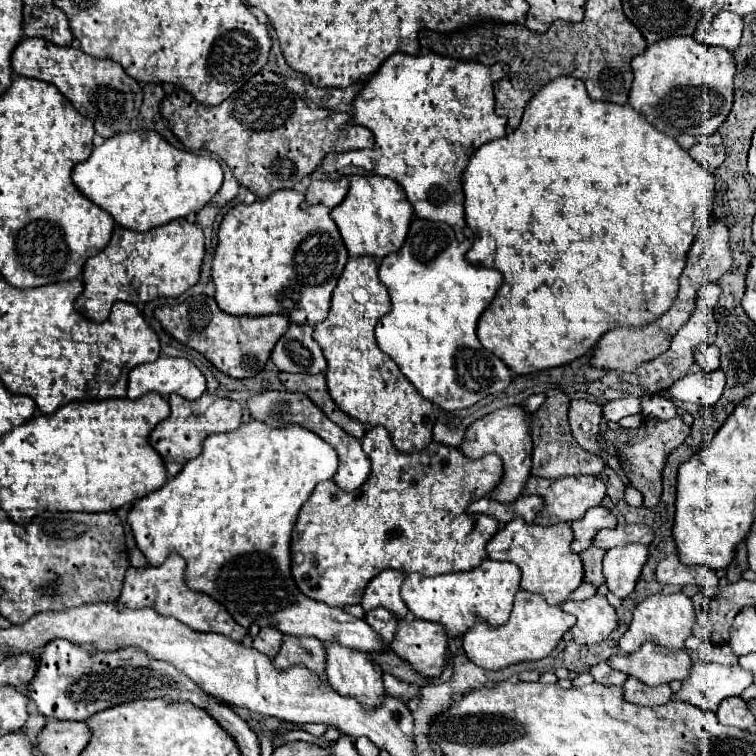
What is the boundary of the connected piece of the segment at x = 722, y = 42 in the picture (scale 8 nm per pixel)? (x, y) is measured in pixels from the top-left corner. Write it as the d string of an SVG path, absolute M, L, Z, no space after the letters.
M723 10L723 12L717 12L711 22L707 22L707 24L701 22L695 32L695 38L703 44L721 46L721 48L727 48L729 52L733 52L739 46L741 32L743 32L741 16L735 12Z

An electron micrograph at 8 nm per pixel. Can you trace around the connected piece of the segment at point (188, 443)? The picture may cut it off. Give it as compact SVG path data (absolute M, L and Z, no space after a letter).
M205 392L201 398L191 402L179 394L171 394L169 406L171 406L169 418L159 422L151 434L151 446L163 456L169 478L179 474L181 468L197 456L197 452L203 448L203 440L209 434L231 432L241 424L241 406L229 398L219 398L209 392Z

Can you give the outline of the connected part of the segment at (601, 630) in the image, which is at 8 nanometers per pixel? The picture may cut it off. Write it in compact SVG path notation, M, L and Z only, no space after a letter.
M597 594L583 602L567 600L561 608L577 618L577 624L571 628L573 640L577 644L597 644L601 640L607 640L617 626L615 608Z

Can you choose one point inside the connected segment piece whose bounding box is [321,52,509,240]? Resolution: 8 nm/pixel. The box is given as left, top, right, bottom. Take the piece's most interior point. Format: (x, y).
(428, 113)

